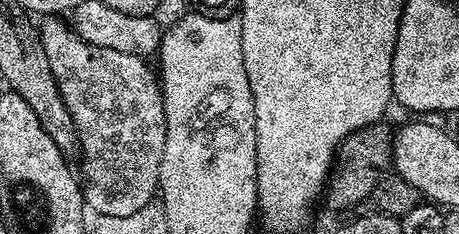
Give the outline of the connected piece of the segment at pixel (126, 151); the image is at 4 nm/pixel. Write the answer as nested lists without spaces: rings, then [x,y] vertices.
[[[48,18],[43,25],[39,25],[40,41],[46,50],[46,58],[50,60],[50,70],[58,84],[58,90],[70,110],[74,120],[76,134],[78,137],[78,156],[84,159],[84,176],[82,172],[82,187],[84,190],[84,202],[89,209],[96,211],[97,217],[113,216],[114,218],[126,218],[126,214],[135,214],[142,210],[142,206],[153,203],[157,199],[160,186],[160,171],[162,170],[162,150],[166,146],[166,114],[164,113],[164,93],[162,91],[161,81],[157,73],[148,65],[149,61],[142,56],[134,54],[122,54],[122,50],[106,50],[102,46],[92,45],[84,41],[72,26],[63,24],[63,19]]]

